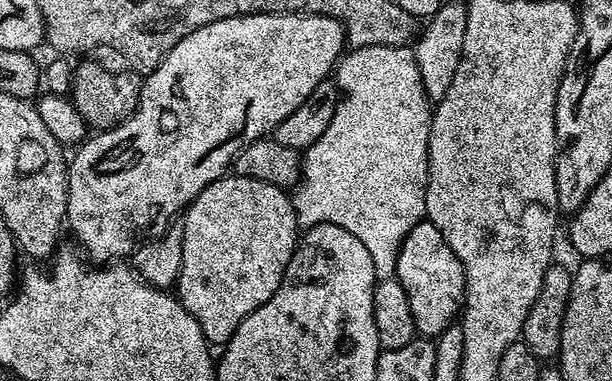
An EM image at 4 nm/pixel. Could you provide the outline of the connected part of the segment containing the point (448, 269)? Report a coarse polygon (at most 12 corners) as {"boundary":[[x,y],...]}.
{"boundary":[[431,220],[405,238],[401,282],[420,337],[467,298],[465,270]]}

